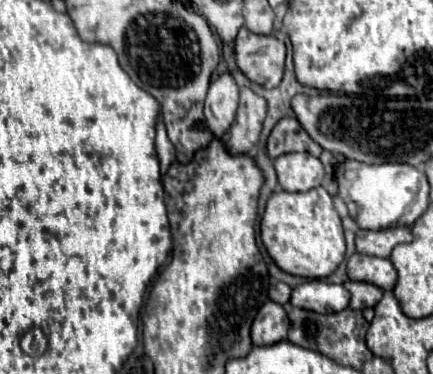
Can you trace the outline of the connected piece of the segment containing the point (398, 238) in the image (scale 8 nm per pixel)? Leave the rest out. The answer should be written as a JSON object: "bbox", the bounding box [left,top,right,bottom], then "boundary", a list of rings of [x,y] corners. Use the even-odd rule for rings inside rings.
{"bbox":[356,225,412,255],"boundary":[[[410,225],[380,231],[360,229],[356,233],[356,249],[362,255],[390,255],[398,243],[410,243],[410,241],[412,241]]]}

